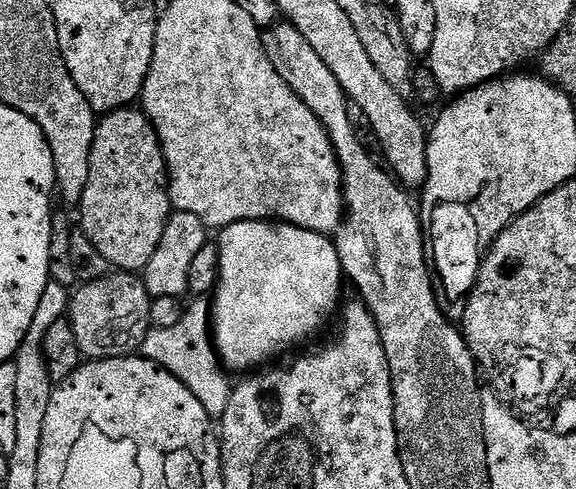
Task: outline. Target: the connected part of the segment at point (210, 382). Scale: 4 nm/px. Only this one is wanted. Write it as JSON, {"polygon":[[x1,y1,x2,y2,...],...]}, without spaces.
{"polygon":[[189,300,182,319,174,327,149,328,142,355,147,361,170,371,170,375,177,377,188,390,196,394,196,398,203,401,208,417,222,419,226,415,234,385,231,380,228,382,229,370,225,369,212,340,212,306,207,300]]}

